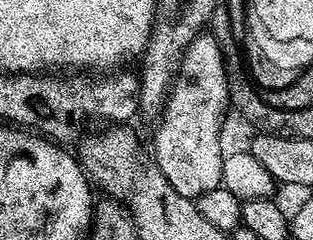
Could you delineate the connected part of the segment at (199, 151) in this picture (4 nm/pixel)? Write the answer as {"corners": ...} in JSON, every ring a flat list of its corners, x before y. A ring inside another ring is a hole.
{"corners":[[200,33,189,44,179,62,179,73,167,94,167,104,157,120,159,128,155,131,155,151,153,158,156,165,165,173,165,181,177,189,187,199,198,200,200,195,209,193,221,185,221,165,224,157,224,140,219,140,223,131,223,110,228,110,227,67,223,64,223,54,217,45,214,35]]}

